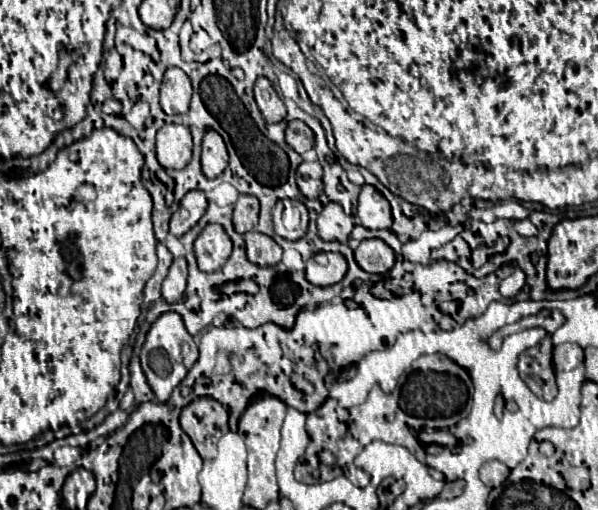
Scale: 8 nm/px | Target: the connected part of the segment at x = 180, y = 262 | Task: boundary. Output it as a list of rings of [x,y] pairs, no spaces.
[[[176,257],[172,261],[172,267],[162,283],[162,297],[168,303],[178,303],[184,297],[186,291],[186,283],[188,283],[188,267],[186,267],[186,259],[184,257]]]

